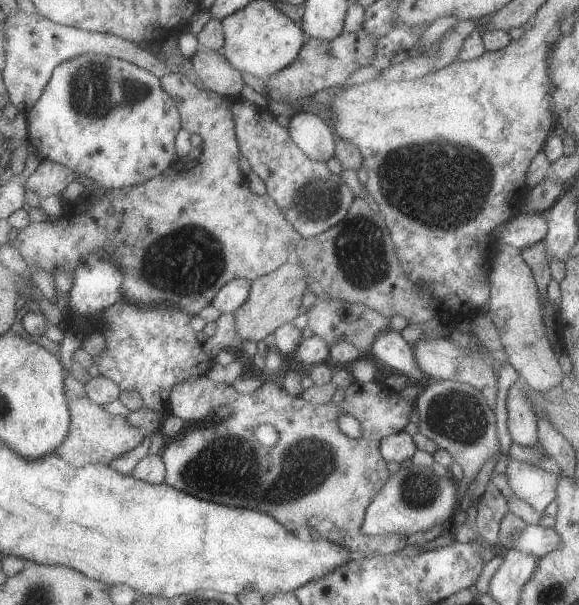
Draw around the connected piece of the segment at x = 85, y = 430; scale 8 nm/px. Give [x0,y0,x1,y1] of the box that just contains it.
[54,396,146,467]

